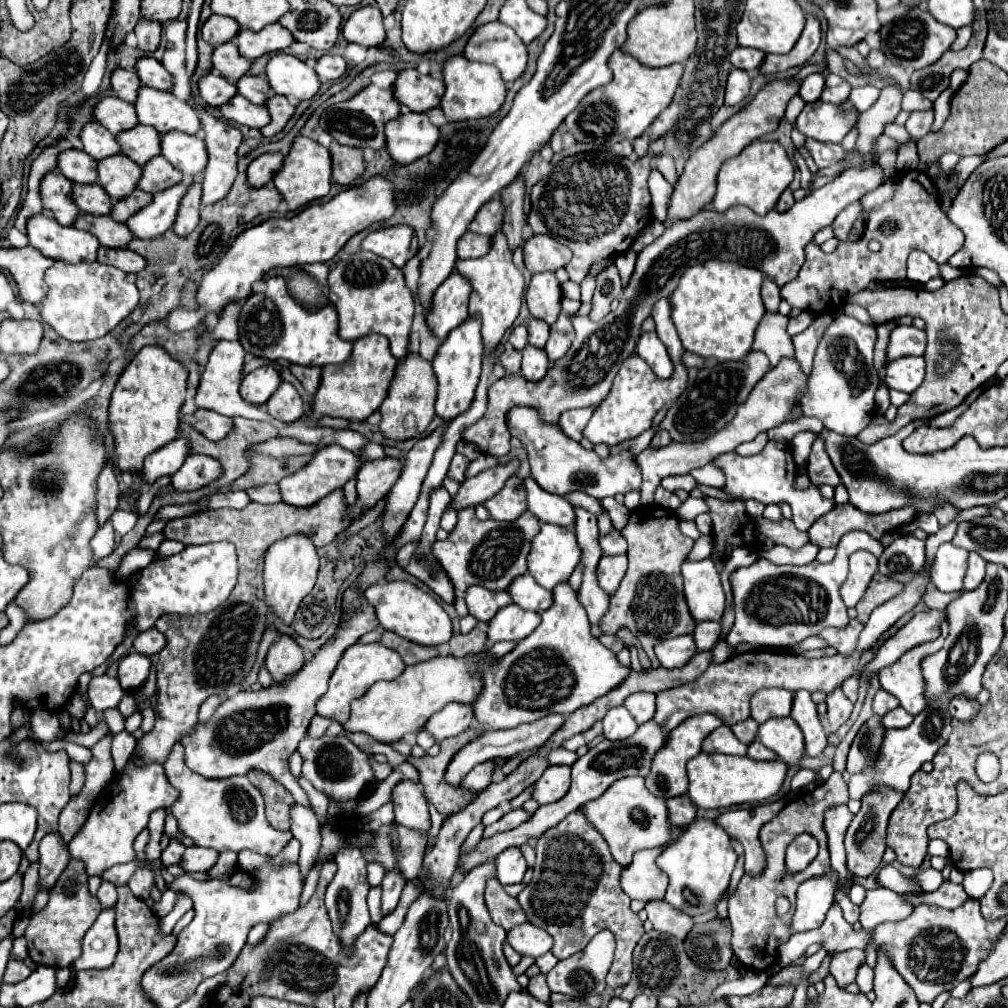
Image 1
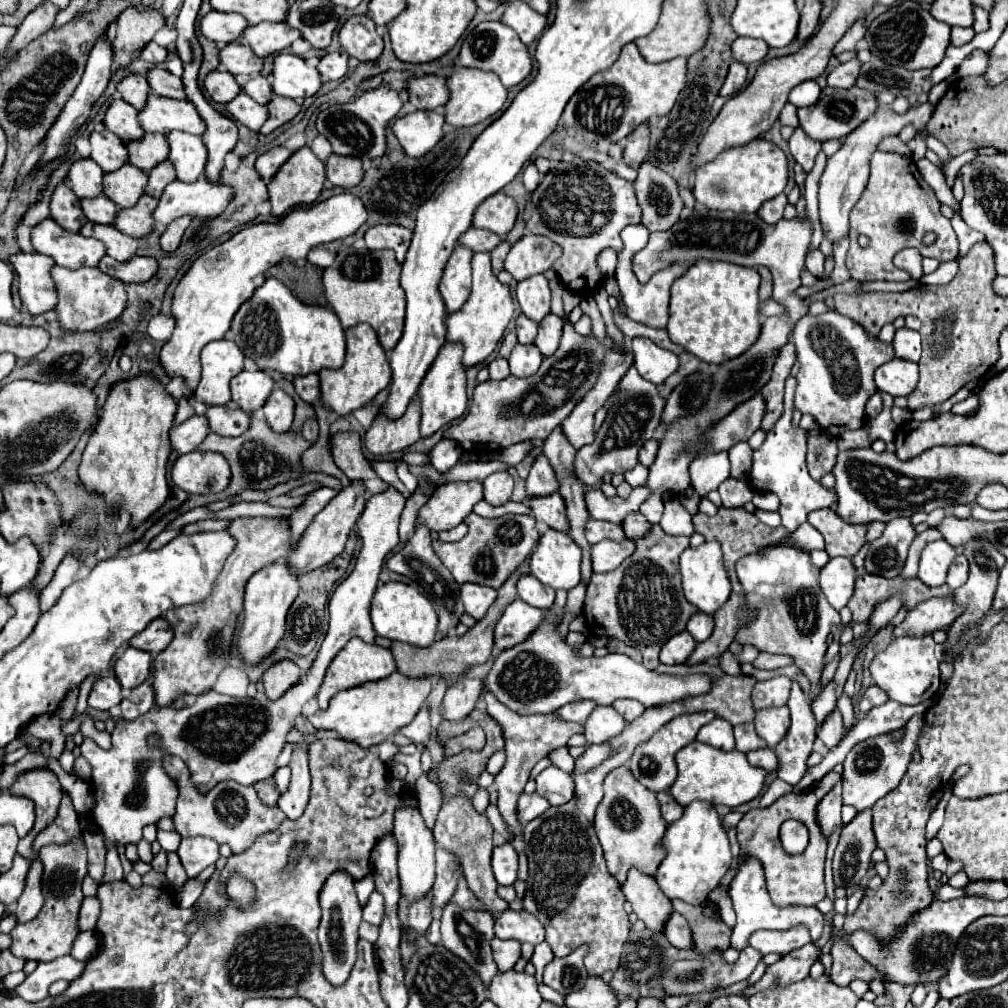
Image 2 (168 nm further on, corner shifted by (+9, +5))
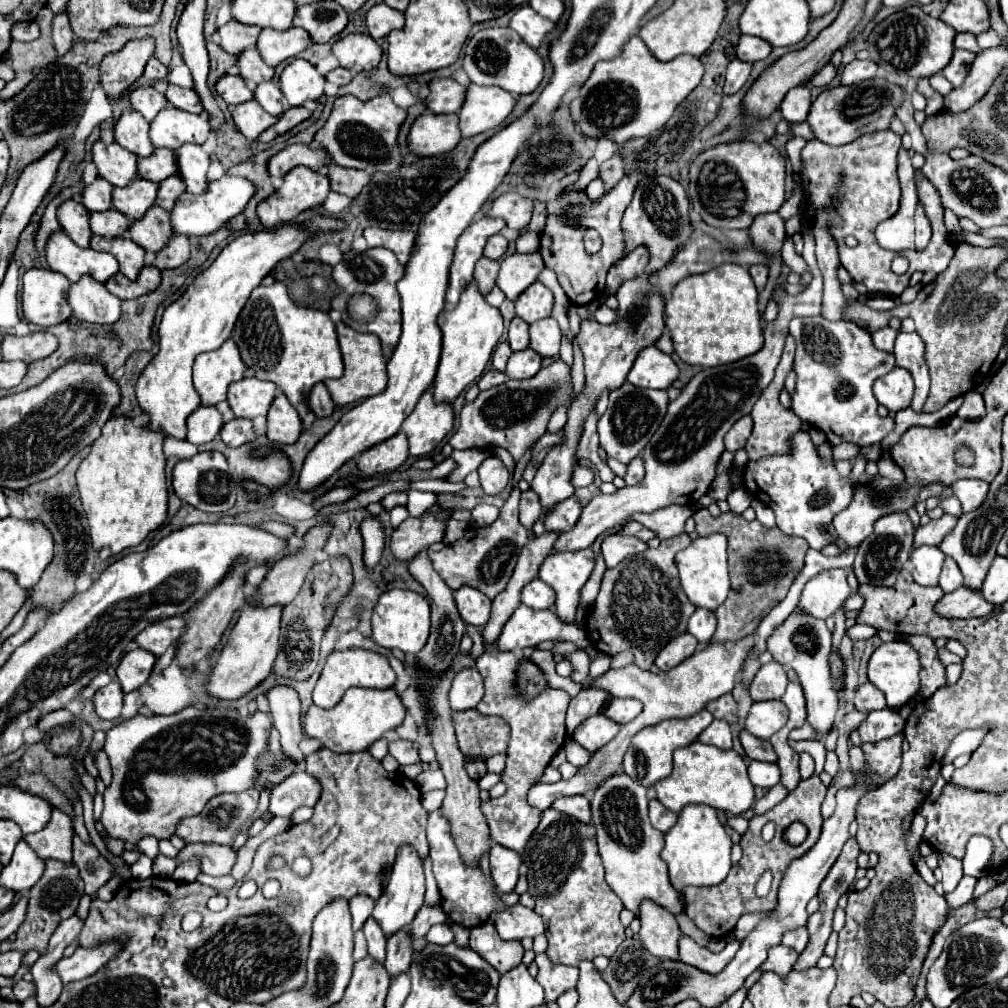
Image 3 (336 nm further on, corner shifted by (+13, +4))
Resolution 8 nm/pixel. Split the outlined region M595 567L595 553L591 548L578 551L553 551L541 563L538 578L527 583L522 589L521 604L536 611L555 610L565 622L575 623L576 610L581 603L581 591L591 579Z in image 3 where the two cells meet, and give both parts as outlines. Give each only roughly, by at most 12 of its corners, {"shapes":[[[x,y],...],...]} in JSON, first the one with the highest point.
{"shapes":[[[591,548],[553,551],[538,578],[556,592],[555,612],[575,623],[591,579]],[[537,578],[522,589],[521,604],[555,610],[556,592]]]}

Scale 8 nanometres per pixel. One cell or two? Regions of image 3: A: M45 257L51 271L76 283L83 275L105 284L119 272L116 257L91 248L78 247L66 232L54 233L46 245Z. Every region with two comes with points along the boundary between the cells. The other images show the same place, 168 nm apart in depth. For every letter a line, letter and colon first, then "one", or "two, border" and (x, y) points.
A: one

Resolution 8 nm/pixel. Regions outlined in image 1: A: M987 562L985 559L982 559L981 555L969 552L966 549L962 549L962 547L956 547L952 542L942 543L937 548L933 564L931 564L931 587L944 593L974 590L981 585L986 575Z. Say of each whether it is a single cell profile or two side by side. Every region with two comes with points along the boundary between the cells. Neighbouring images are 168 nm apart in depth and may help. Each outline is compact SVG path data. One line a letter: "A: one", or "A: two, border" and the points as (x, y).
A: two, border (969, 552), (962, 582), (963, 589)

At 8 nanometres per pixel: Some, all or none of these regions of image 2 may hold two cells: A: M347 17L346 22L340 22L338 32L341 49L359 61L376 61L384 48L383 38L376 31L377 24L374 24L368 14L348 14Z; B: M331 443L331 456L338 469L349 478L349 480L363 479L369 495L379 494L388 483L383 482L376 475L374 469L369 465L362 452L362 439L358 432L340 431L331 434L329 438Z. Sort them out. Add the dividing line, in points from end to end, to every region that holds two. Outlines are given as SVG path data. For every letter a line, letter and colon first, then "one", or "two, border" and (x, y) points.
A: one
B: one

